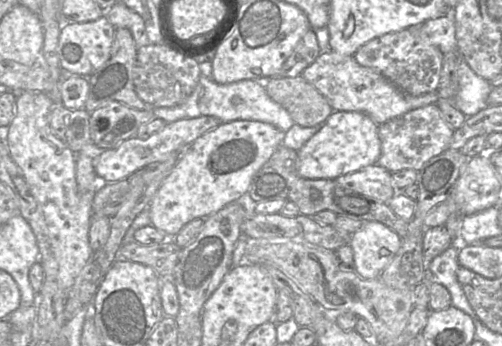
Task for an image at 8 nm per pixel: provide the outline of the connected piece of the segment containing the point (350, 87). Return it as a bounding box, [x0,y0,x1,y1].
[301,50,439,125]

